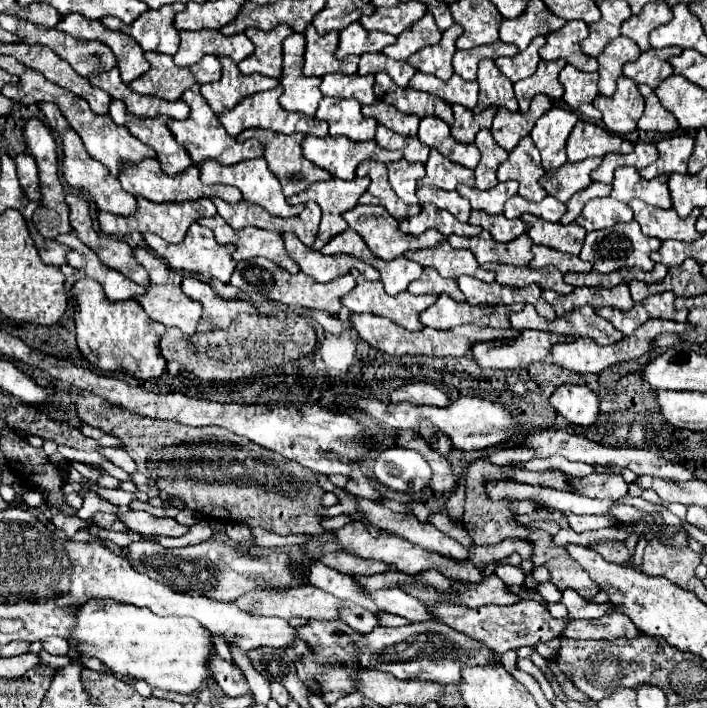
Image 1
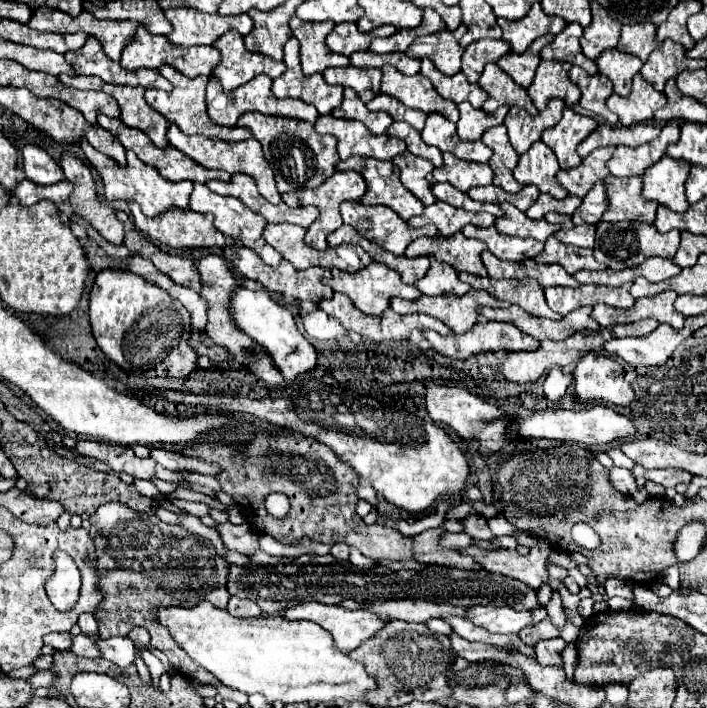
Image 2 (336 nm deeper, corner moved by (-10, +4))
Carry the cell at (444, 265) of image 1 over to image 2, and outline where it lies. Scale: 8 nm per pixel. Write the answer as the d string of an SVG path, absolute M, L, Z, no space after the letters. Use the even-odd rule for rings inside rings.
M464 234L454 236L434 236L434 238L416 238L404 252L406 258L434 256L440 262L454 266L458 272L470 272L476 276L486 276L486 268L480 260L480 254L486 250L484 242L468 240Z

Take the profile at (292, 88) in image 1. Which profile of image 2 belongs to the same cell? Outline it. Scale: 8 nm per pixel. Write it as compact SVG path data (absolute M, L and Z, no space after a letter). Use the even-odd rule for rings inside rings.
M292 36L284 46L286 72L272 82L272 92L276 98L298 98L314 104L320 114L330 114L342 102L342 86L326 84L322 74L306 76L300 68L298 50L298 40Z

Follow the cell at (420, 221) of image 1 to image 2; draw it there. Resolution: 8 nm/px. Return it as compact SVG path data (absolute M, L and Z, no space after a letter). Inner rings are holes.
M436 202L432 206L426 206L424 212L420 216L414 216L408 220L408 224L412 228L420 228L426 224L434 224L442 236L452 236L456 232L460 232L466 224L474 224L474 226L492 226L494 224L494 216L488 212L468 212L462 208L454 208L450 204L444 202Z

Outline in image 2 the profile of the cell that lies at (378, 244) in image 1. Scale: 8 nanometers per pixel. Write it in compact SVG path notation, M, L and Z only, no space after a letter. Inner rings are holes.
M342 202L340 212L344 224L350 224L358 234L376 242L392 254L404 254L406 246L418 236L436 236L436 226L410 228L388 206L362 206L358 202Z

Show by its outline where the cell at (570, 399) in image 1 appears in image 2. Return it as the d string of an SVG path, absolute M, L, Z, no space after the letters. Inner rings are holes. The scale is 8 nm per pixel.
M586 354L578 362L574 388L580 402L602 400L614 406L628 406L634 400L632 386L624 380L622 364L604 354Z

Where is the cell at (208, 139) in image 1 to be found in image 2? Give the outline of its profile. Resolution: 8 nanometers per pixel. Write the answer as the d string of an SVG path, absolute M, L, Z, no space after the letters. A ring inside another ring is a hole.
M162 66L160 68L162 76L166 80L172 82L174 90L170 94L166 94L164 90L146 90L146 102L148 106L152 106L156 112L160 112L164 118L168 118L170 124L176 124L184 134L202 134L202 136L210 136L210 138L220 138L220 140L228 140L228 142L242 142L252 138L250 130L246 128L226 128L226 126L216 126L210 116L206 114L206 102L204 102L204 94L206 94L206 76L198 76L198 78L188 78L182 72L174 70L172 66Z

